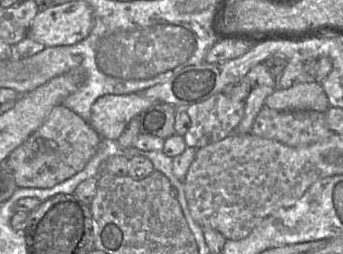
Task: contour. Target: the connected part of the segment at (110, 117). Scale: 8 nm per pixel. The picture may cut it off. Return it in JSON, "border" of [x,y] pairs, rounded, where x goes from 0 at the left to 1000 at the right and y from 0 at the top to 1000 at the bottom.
{"border":[[[402,362],[359,374],[306,374],[268,413],[259,492],[280,516],[294,547],[341,555],[359,508],[385,465],[402,457],[455,406],[475,402],[426,386]]]}

